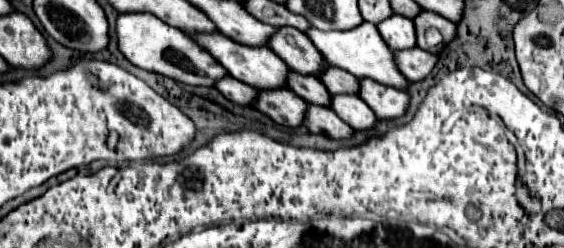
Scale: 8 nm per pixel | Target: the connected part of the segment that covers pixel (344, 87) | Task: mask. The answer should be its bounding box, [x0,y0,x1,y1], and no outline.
[317,65,357,95]

